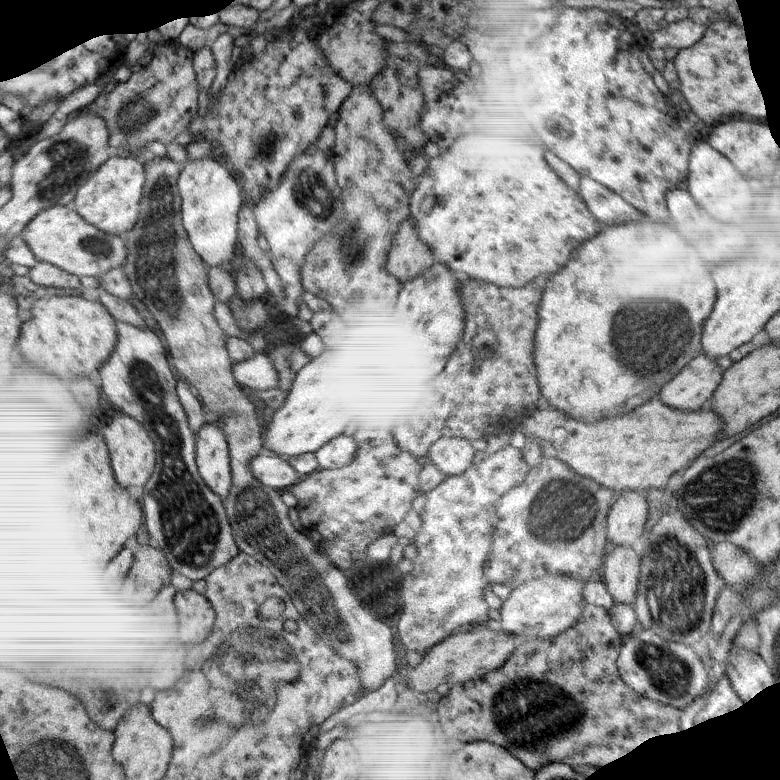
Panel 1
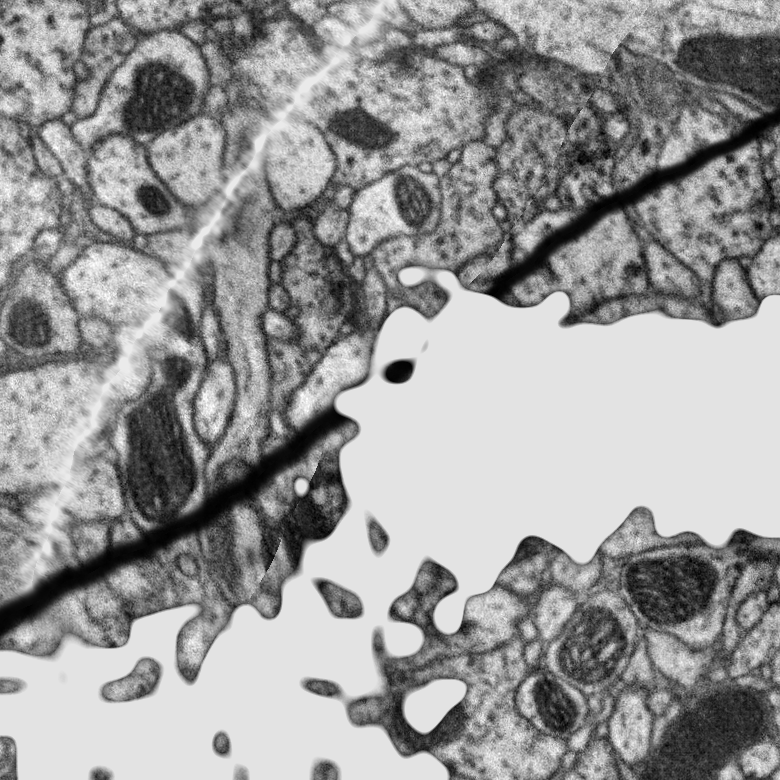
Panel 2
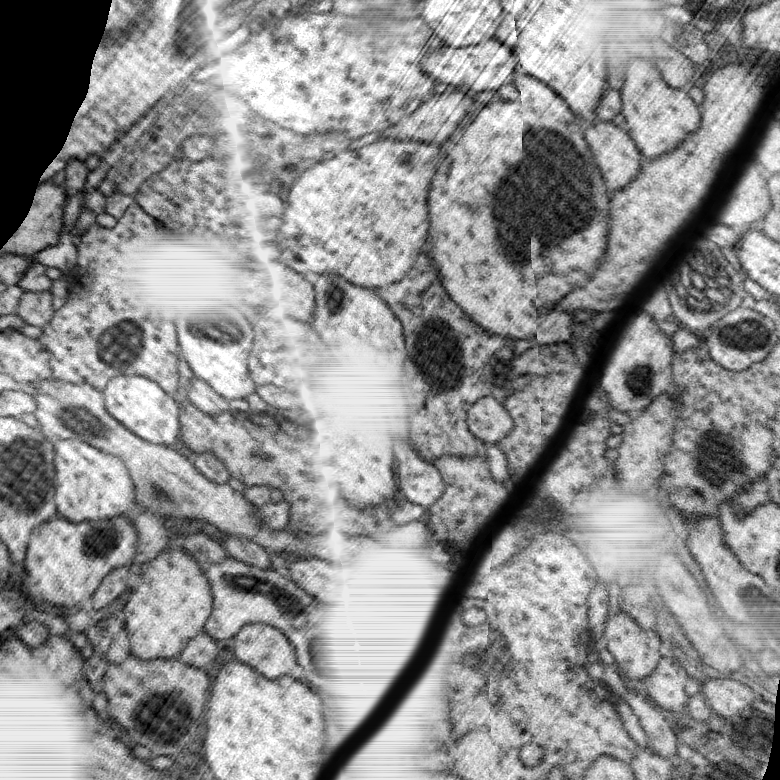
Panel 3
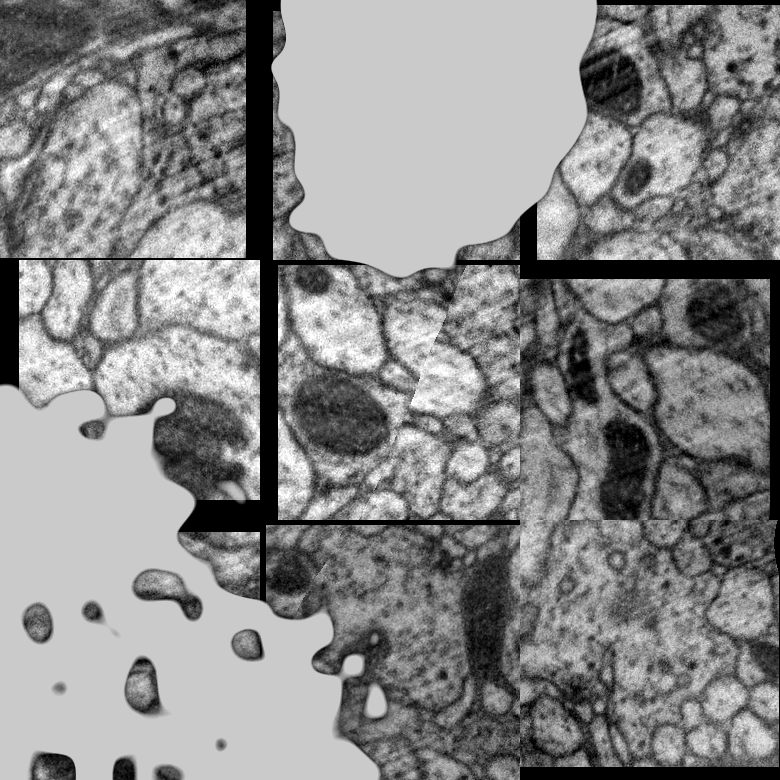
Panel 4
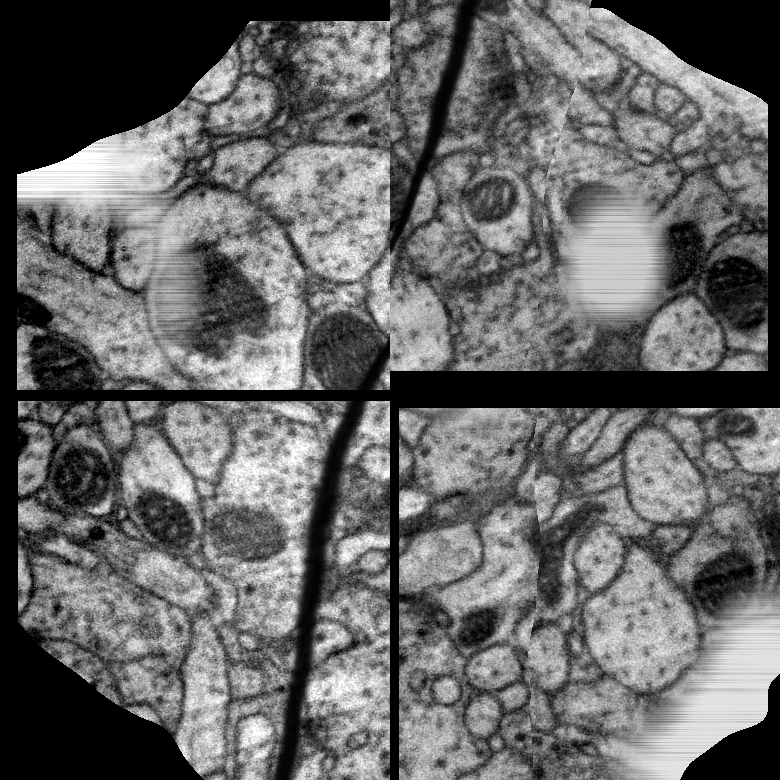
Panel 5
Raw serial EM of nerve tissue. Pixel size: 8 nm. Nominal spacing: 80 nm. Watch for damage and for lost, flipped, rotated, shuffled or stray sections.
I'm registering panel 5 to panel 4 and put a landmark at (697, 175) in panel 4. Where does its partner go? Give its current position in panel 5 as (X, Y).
(771, 469)

